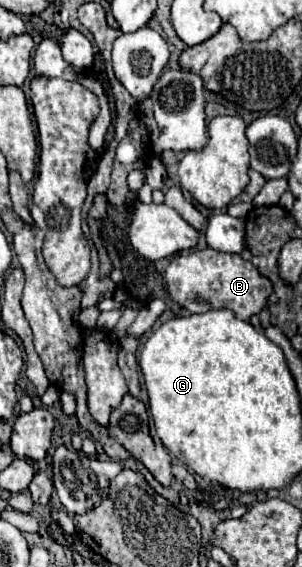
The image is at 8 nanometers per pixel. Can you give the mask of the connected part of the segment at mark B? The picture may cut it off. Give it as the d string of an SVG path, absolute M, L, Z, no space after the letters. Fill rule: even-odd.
M191 249L177 253L165 269L165 281L171 299L189 313L229 309L243 321L249 321L251 315L257 315L263 307L267 307L267 299L273 291L271 281L261 275L251 261L241 259L237 253L221 253L215 249ZM215 281L219 283L219 289L213 289Z

